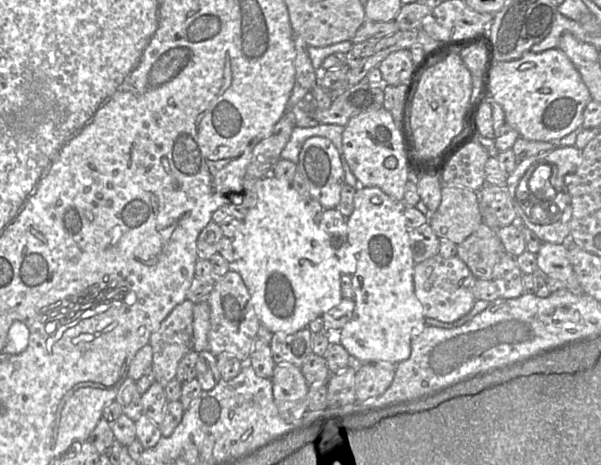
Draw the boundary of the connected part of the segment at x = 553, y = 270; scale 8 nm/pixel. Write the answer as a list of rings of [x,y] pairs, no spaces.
[[[543,242],[536,253],[536,259],[538,271],[545,277],[552,276],[562,280],[573,294],[585,294],[568,259],[567,242],[561,244]]]

